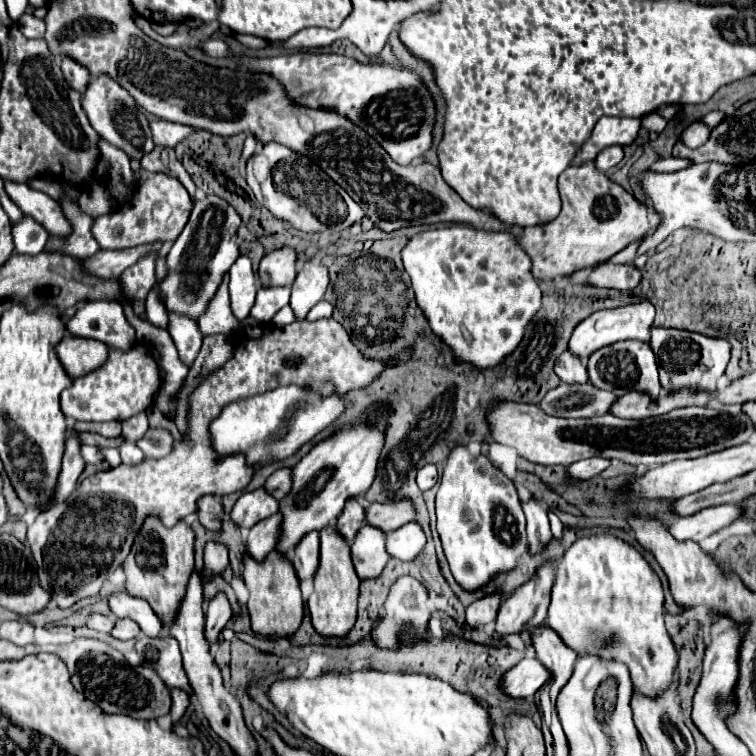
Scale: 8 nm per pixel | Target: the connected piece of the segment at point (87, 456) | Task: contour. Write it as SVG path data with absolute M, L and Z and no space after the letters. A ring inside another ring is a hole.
M82 446L82 456L88 464L100 464L100 462L106 460L104 454L96 446Z

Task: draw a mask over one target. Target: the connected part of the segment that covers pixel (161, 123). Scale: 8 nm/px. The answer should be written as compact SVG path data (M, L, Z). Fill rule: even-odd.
M154 120L154 122L150 122L150 128L152 128L154 144L156 146L168 146L168 148L174 148L188 134L196 132L194 128L188 128L188 126L182 126L182 124L174 124L174 122L166 122L166 120Z

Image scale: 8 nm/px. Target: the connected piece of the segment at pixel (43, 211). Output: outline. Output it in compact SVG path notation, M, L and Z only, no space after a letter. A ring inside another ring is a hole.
M4 180L4 190L8 192L8 198L14 200L16 206L24 214L28 214L36 222L40 222L50 234L54 234L54 236L68 236L70 234L70 224L64 218L62 208L54 198L50 198L48 194L44 194L40 190L28 188L26 182L16 184L10 180Z

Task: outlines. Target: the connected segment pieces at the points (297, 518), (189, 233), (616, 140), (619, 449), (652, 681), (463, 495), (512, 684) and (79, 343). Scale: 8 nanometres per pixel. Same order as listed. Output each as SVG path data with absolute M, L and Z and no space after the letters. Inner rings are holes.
M380 420L374 426L356 424L316 444L310 454L292 468L292 488L288 496L280 500L282 524L274 550L280 554L292 552L292 548L296 548L296 544L300 544L300 540L308 532L320 532L322 528L334 524L336 518L342 514L346 500L366 494L376 476L376 464L382 444L384 424L380 424Z
M206 196L204 200L194 202L188 224L166 254L168 274L156 286L158 300L168 312L188 316L190 320L198 322L198 318L206 312L208 302L220 288L230 266L238 258L238 226L240 216L226 200L218 196Z
M600 118L592 136L588 138L588 142L584 142L584 148L580 148L576 160L572 160L570 166L594 160L598 152L608 146L630 146L638 136L640 126L642 120L636 118Z
M494 402L488 412L492 424L492 440L498 444L512 446L518 456L536 464L560 464L570 466L582 458L608 458L622 460L630 466L656 466L672 460L700 458L710 452L720 452L732 446L746 444L754 436L754 424L744 412L730 416L724 410L712 408L678 408L658 418L624 420L612 414L594 418L556 418L544 414L534 404L516 402Z
M610 534L580 538L570 546L570 550L566 550L562 564L556 566L548 626L564 640L568 648L578 652L578 656L596 654L602 660L620 660L626 664L630 670L632 688L638 694L658 698L678 678L678 652L664 628L664 592L660 580L636 548Z
M464 446L454 448L446 462L440 488L436 494L436 518L438 518L436 530L440 534L450 572L466 592L478 592L480 588L488 586L498 574L508 574L516 570L528 546L526 518L514 484L500 470L496 470L486 456L472 456Z
M524 658L514 668L504 672L500 690L510 698L530 698L548 680L546 668L536 658Z
M64 336L64 340L60 340L60 346L56 348L56 354L60 354L60 364L64 364L68 376L78 378L88 370L92 372L96 366L104 364L104 360L108 358L108 346L98 340Z

